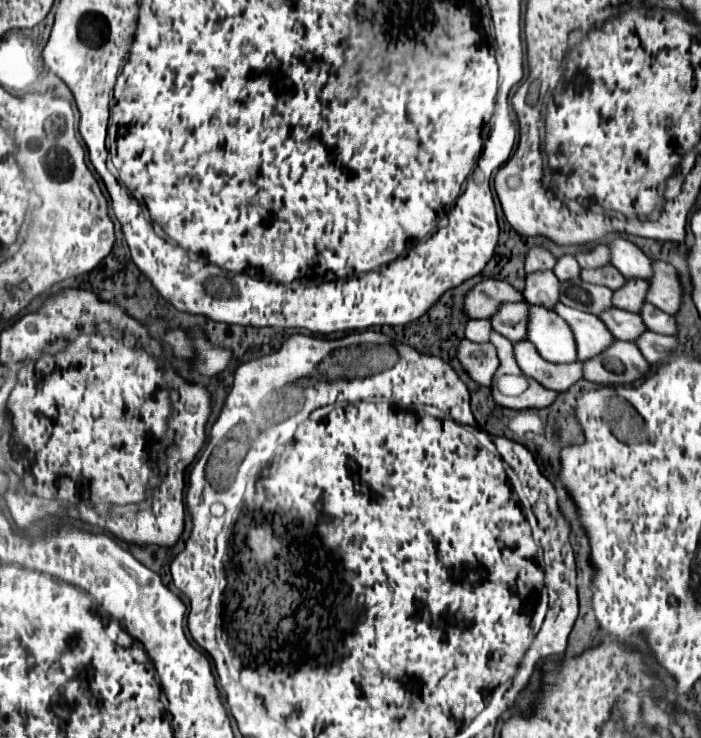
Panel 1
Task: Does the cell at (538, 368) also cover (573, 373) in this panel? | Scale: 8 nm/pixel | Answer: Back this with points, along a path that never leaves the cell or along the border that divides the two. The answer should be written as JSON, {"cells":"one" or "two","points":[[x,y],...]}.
{"cells":"one","points":[[555,371]]}

